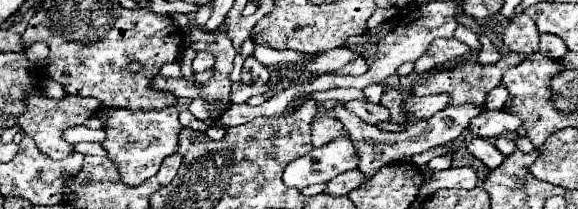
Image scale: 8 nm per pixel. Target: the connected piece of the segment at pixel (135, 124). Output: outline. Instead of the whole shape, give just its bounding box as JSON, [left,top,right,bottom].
[102,107,180,185]

